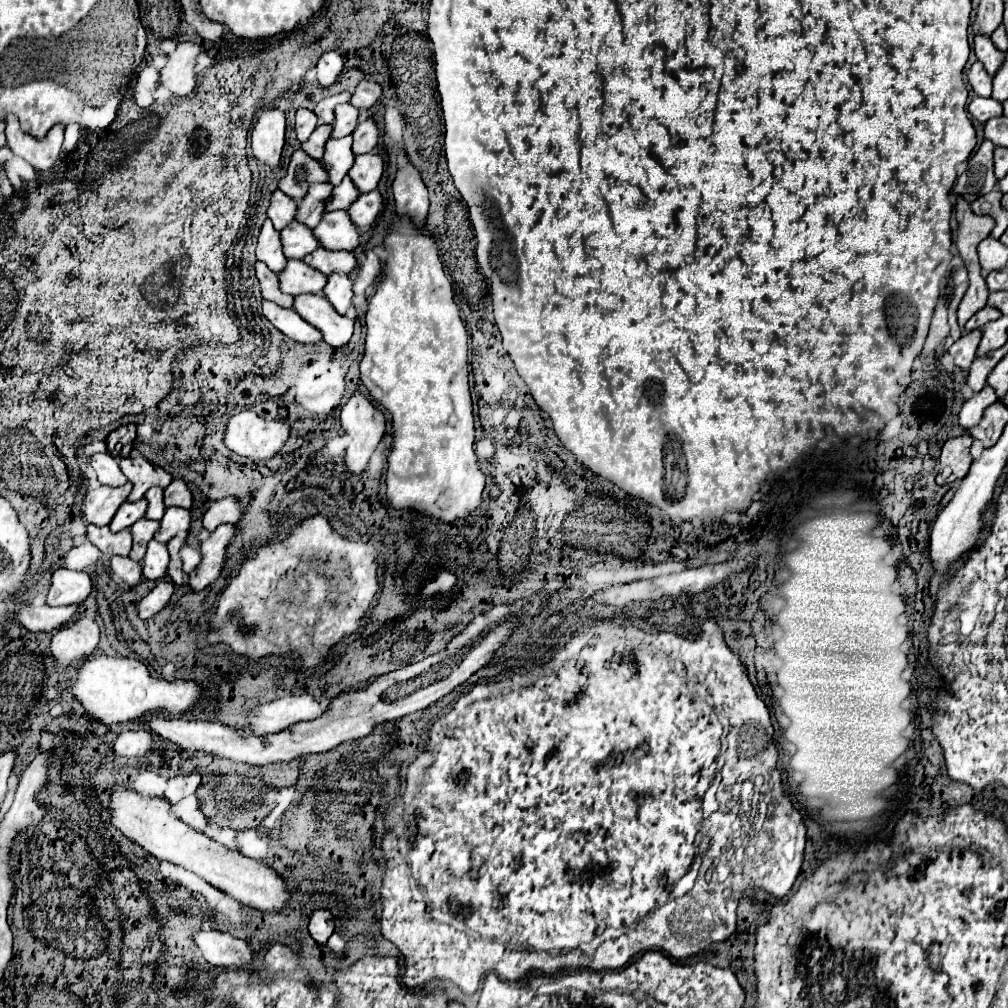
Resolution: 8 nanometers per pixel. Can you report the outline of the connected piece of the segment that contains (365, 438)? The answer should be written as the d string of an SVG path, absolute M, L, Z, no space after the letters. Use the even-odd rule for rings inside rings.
M354 394L340 412L340 424L344 432L350 436L350 444L346 448L346 472L356 476L364 472L368 460L376 446L380 444L386 432L386 416L362 394Z

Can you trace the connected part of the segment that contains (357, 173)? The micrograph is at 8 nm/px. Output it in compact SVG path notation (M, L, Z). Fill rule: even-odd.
M368 152L368 154L356 156L356 162L348 170L348 176L358 186L358 190L364 194L378 186L382 172L384 172L384 158L378 152Z

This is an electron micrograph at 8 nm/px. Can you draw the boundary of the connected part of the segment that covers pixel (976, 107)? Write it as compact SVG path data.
M974 96L974 100L972 100L970 106L968 106L968 112L970 112L978 122L984 124L984 122L988 122L990 118L1002 114L1002 102L994 100L994 98Z

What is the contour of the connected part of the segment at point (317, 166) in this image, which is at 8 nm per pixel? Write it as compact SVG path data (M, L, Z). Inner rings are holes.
M302 148L292 154L288 174L280 180L278 188L294 200L302 200L308 194L308 188L316 182L326 182L328 170L322 166L320 160L314 160Z

